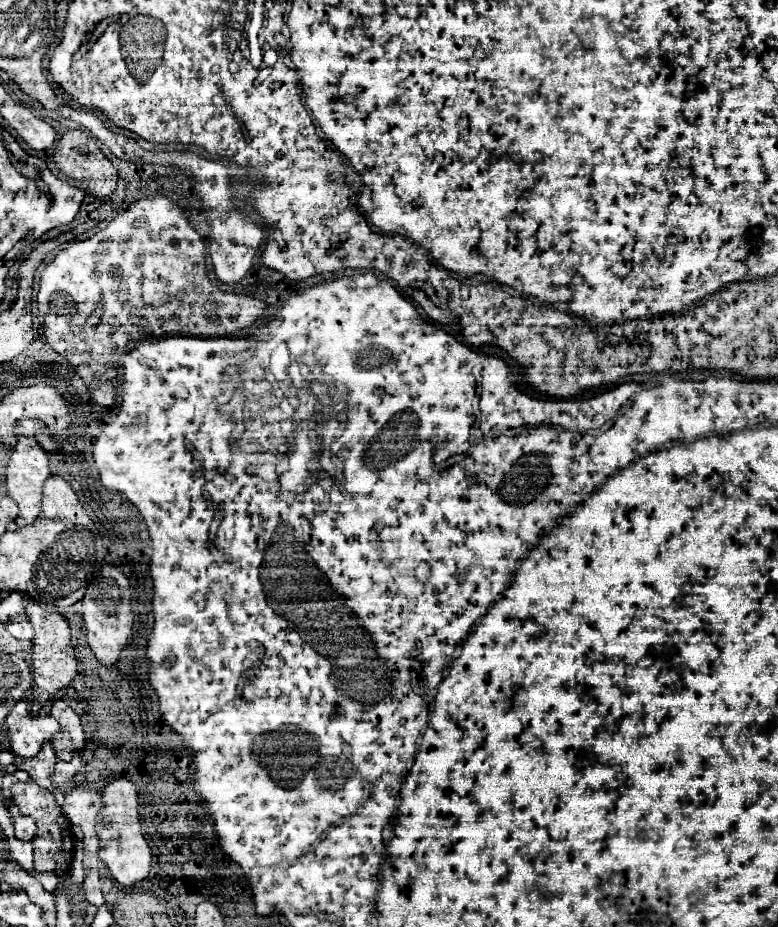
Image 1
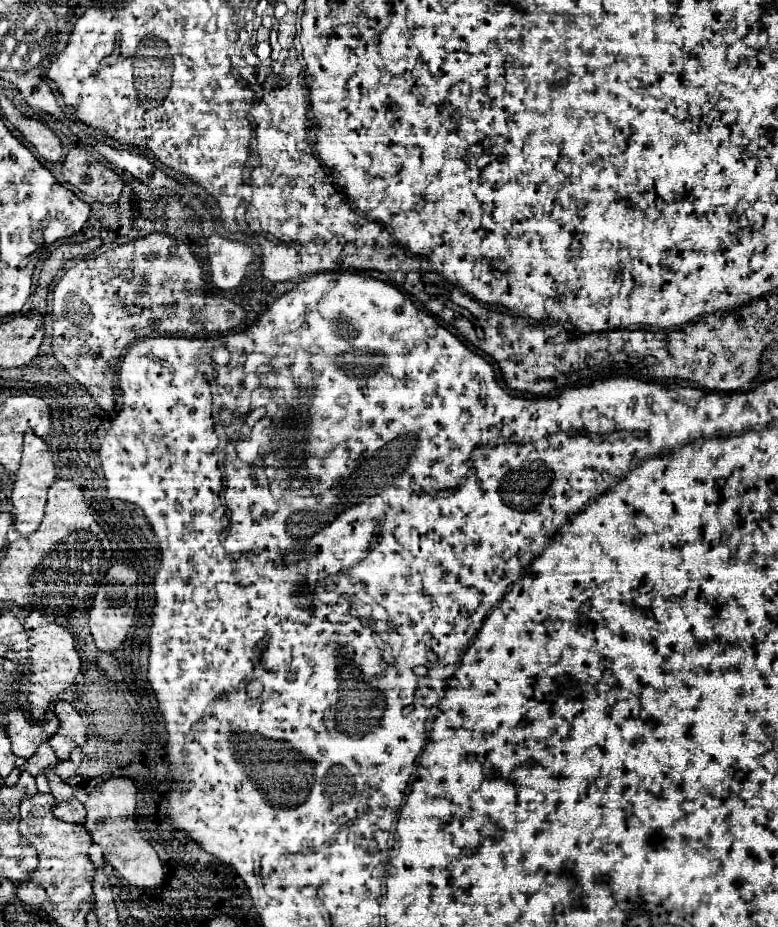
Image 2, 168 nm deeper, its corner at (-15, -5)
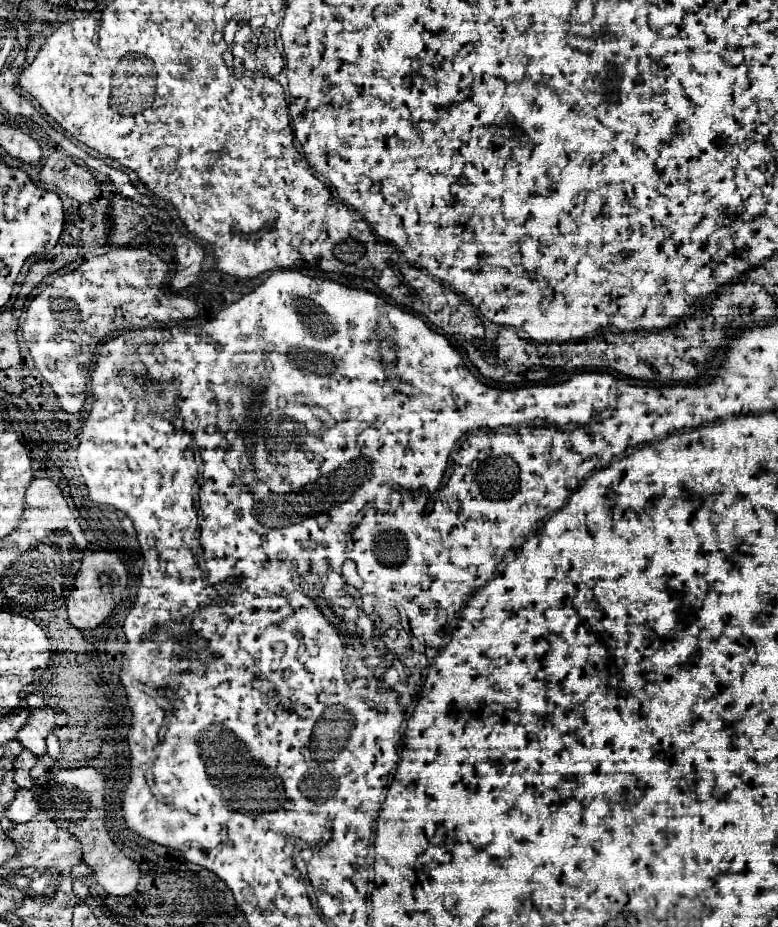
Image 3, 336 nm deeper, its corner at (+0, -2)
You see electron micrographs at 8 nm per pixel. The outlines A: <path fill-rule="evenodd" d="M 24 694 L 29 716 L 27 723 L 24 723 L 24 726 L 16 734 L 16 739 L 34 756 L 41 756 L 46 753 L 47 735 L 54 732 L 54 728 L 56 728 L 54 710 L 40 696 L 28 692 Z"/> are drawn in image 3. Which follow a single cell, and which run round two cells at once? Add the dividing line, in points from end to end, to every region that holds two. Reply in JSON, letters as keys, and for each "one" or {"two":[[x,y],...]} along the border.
{"A":"one"}

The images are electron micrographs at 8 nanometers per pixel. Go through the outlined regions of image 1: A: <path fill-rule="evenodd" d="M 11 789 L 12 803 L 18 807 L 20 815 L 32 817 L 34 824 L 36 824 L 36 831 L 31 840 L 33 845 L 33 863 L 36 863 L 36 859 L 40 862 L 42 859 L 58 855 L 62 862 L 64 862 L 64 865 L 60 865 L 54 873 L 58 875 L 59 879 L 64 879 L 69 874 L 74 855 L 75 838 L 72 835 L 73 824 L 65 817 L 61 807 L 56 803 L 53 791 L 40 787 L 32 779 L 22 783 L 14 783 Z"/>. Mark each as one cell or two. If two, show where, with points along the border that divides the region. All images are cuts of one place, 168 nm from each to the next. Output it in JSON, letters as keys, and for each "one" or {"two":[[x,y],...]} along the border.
{"A":"one"}

